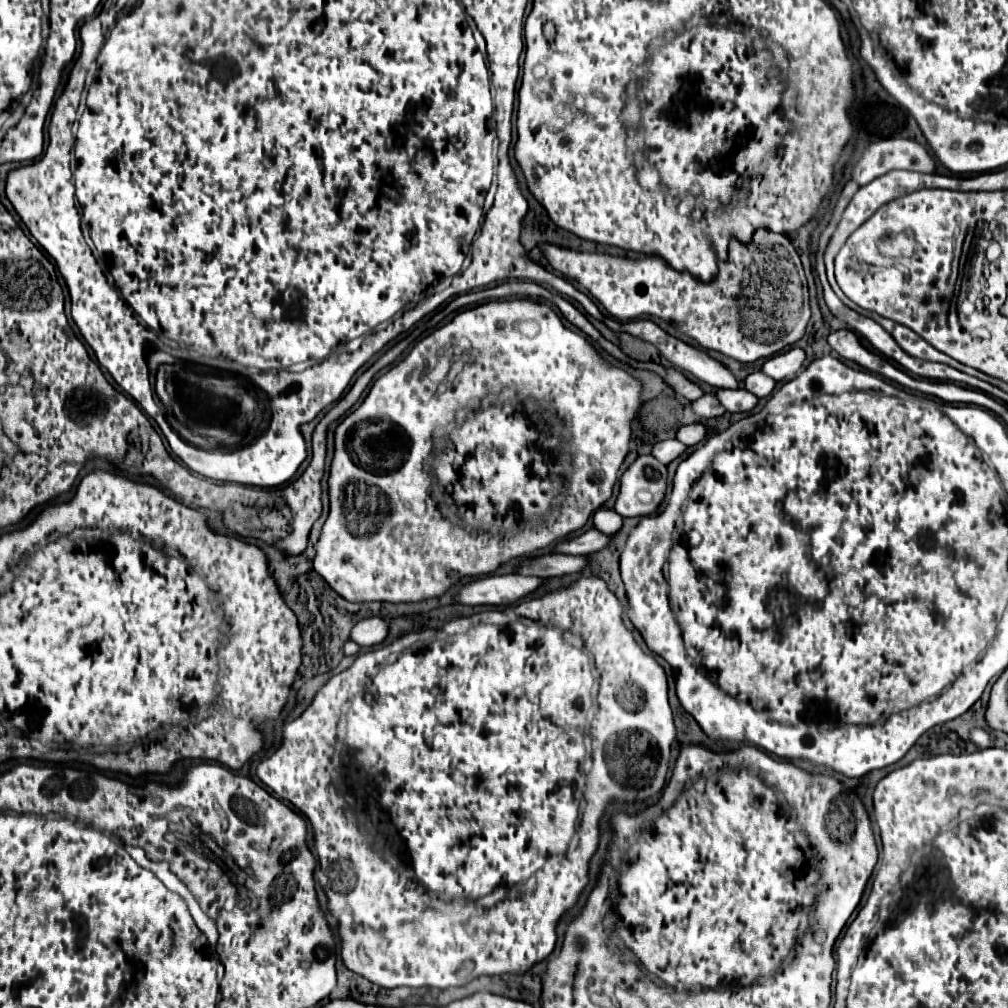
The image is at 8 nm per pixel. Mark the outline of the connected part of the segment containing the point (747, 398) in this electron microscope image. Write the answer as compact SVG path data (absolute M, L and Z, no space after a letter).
M737 388L737 390L719 390L717 398L727 408L727 412L749 412L759 402L759 398L755 394L743 390L743 388Z

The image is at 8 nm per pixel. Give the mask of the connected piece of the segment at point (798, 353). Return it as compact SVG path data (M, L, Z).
M791 348L787 352L781 352L773 358L769 358L763 364L763 372L767 376L771 376L773 380L789 380L793 376L797 376L797 372L801 370L805 362L805 352L801 348Z

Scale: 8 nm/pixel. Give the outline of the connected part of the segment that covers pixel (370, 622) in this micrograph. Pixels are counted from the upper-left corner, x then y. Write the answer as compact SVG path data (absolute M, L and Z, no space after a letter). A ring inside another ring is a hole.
M367 618L355 624L351 630L351 640L355 640L359 646L369 648L381 644L389 634L389 624L383 618Z

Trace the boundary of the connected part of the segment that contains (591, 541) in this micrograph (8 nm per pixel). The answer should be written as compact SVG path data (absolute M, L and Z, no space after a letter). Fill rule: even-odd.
M591 528L587 530L585 534L573 538L573 540L565 540L565 542L559 542L555 546L557 552L561 554L591 554L591 552L599 552L603 550L605 546L611 544L611 538L609 534L603 534L599 532L597 528Z

